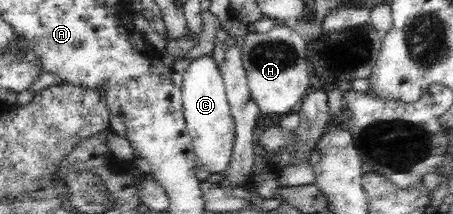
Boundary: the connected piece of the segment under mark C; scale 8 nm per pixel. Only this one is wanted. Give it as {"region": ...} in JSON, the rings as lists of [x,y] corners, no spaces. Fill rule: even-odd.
{"region":[[[202,56],[194,60],[182,76],[182,100],[184,118],[192,137],[196,160],[212,173],[226,172],[230,163],[234,139],[235,122],[226,96],[222,70],[212,57]]]}

